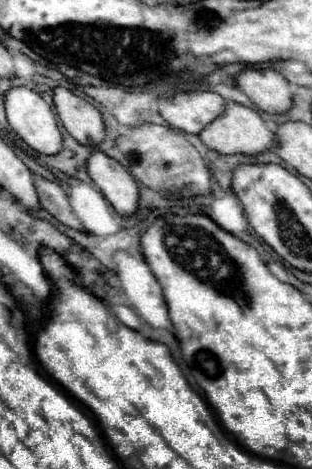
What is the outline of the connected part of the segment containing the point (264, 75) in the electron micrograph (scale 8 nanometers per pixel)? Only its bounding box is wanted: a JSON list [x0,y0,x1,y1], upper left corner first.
[237,69,293,115]

